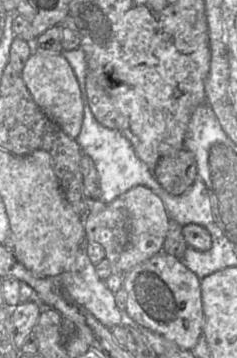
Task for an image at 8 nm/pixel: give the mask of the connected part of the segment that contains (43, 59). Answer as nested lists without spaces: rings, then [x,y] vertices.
[[[34,48],[21,74],[36,104],[70,138],[76,139],[83,122],[84,105],[76,75],[61,52]]]

